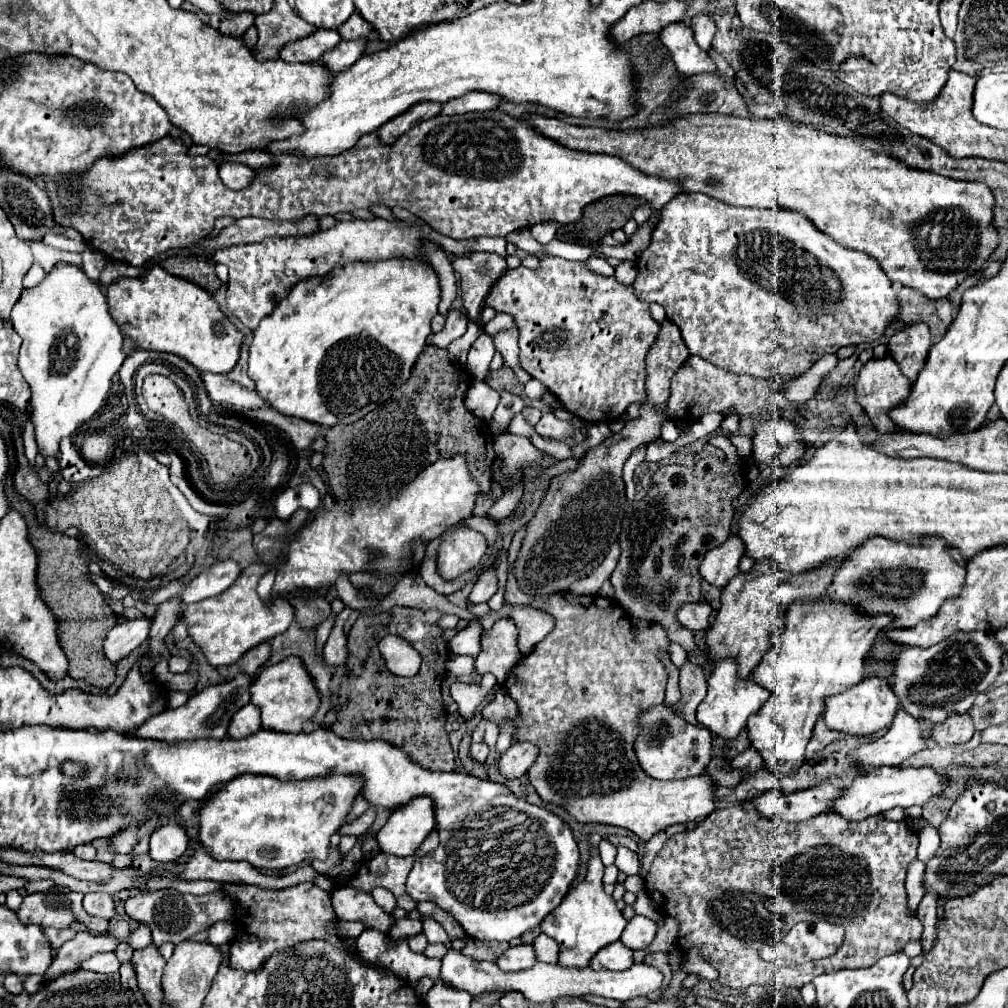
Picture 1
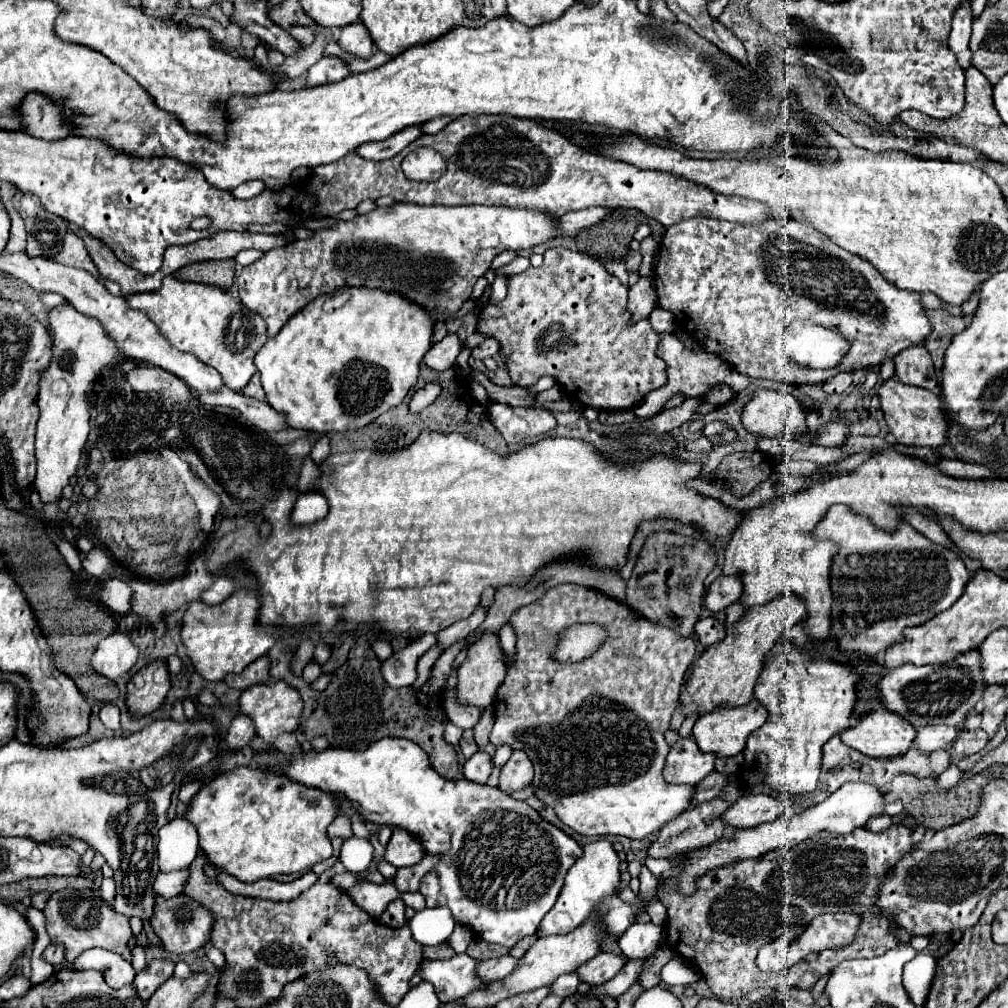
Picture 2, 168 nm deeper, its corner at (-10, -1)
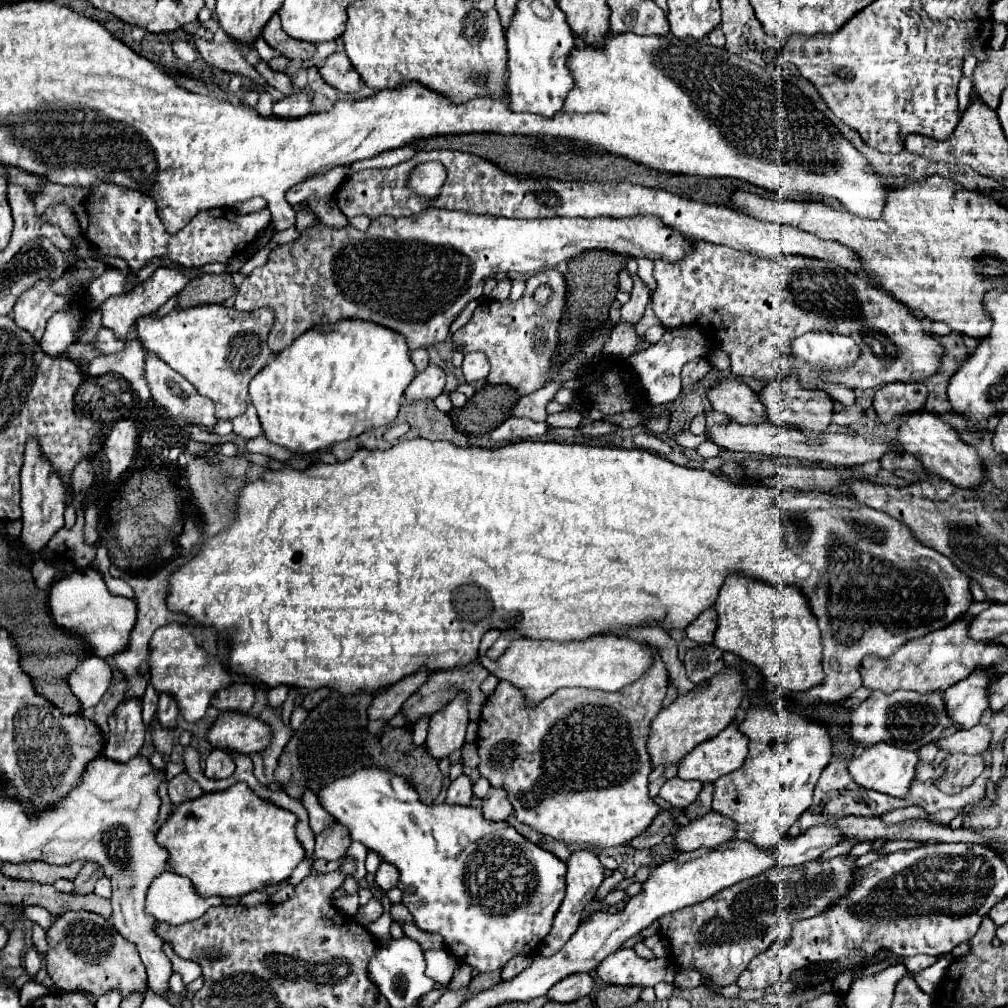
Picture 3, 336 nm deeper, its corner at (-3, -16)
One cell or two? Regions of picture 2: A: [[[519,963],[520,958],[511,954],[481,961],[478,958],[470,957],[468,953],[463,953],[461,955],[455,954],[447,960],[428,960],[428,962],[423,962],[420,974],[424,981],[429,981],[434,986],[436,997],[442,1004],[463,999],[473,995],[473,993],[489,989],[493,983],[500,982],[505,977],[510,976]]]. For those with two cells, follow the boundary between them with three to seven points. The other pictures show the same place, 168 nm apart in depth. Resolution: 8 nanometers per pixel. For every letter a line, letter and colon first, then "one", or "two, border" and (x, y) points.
A: two, border (482, 961), (478, 965), (477, 971), (492, 983)

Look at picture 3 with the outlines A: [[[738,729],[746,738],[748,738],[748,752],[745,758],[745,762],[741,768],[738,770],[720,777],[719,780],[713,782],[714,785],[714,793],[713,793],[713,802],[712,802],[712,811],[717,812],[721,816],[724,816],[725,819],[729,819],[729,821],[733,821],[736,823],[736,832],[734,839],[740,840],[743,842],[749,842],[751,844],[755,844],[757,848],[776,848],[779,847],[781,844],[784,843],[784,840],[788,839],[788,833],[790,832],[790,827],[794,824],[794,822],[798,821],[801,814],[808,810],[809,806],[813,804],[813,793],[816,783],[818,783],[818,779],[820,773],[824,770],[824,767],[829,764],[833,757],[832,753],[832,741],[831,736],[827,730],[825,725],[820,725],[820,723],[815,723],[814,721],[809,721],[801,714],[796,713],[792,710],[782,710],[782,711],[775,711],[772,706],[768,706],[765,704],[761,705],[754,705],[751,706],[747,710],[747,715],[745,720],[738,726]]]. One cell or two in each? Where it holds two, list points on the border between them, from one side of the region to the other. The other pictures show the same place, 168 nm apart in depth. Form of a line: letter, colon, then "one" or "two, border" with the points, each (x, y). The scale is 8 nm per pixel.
A: one

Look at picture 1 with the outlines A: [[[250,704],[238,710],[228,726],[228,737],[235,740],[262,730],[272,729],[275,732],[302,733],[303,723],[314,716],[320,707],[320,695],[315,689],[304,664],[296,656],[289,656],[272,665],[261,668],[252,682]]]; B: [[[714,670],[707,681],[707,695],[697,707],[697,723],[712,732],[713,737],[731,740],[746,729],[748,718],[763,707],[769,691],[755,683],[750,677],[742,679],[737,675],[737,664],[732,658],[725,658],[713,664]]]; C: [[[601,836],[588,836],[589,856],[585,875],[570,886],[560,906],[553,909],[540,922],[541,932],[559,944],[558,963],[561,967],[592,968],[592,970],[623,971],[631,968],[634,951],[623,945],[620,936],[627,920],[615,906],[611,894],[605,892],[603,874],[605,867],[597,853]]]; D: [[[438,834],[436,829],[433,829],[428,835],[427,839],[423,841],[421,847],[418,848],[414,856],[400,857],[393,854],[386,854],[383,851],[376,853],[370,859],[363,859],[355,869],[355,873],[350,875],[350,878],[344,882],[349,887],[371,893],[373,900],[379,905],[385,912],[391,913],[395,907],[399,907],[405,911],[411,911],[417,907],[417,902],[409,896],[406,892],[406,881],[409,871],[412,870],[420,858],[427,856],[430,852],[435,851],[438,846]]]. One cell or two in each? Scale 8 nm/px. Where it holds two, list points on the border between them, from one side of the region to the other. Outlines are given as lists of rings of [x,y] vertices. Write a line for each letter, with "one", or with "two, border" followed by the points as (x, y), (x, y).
A: two, border (250, 703), (260, 712), (261, 729)
B: one
C: two, border (619, 941), (607, 943), (588, 962), (588, 966)
D: two, border (371, 892), (376, 886), (385, 887), (392, 894), (397, 906)

